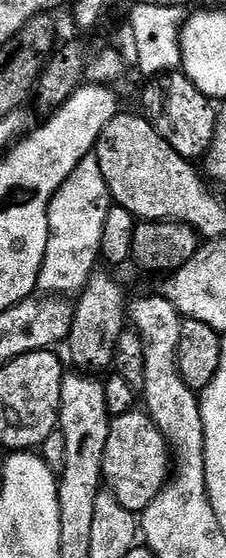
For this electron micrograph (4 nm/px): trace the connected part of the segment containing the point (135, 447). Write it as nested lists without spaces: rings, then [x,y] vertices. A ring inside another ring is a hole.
[[[134,409],[128,414],[113,418],[110,440],[106,440],[104,482],[122,504],[122,508],[143,512],[154,500],[154,496],[162,492],[169,477],[170,447],[152,417],[147,412]]]

